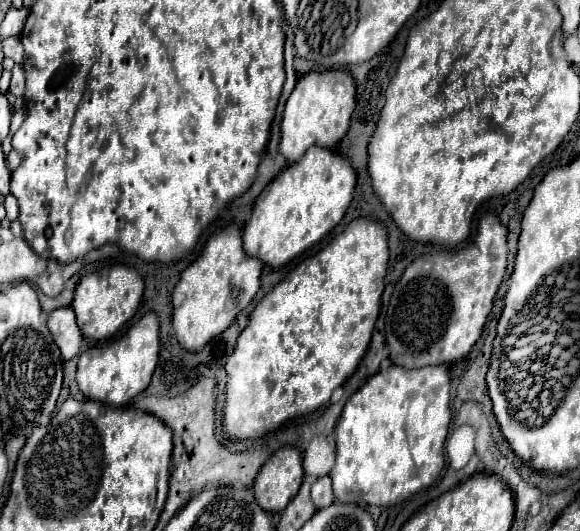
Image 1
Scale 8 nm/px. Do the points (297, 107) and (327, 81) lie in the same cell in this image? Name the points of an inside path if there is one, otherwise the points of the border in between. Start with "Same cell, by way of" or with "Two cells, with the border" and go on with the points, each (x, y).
Same cell, by way of (316, 96)

